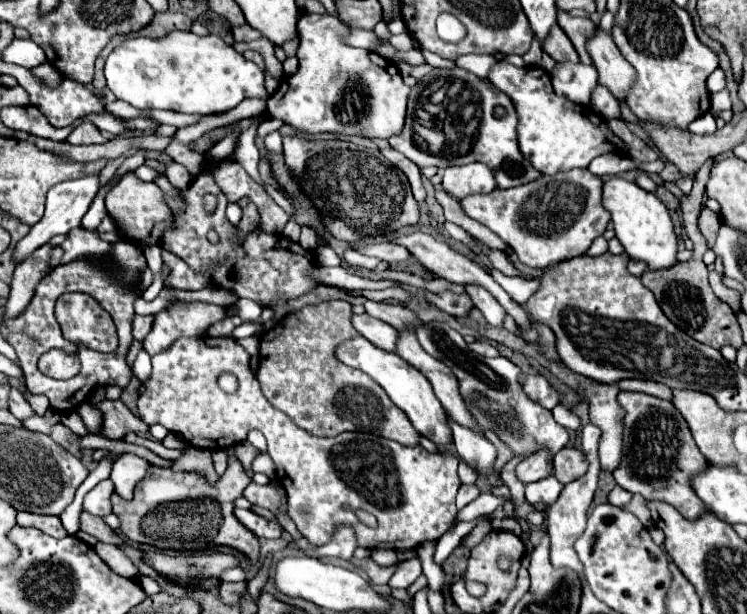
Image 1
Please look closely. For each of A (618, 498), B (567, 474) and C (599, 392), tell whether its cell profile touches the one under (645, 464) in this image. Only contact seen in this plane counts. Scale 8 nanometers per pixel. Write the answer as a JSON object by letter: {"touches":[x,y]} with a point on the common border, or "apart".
{"A":{"touches":[624,488]},"B":"apart","C":{"touches":[622,429]}}

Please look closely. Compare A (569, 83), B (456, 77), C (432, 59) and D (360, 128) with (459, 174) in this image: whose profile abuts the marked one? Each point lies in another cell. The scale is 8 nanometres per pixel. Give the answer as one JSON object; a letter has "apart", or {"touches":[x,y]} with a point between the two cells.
{"A":"apart","B":{"touches":[479,162]},"C":"apart","D":"apart"}

